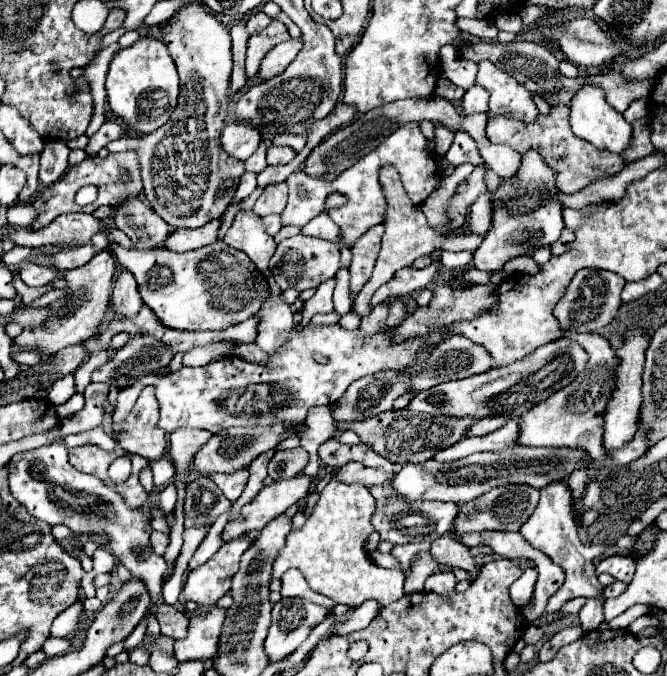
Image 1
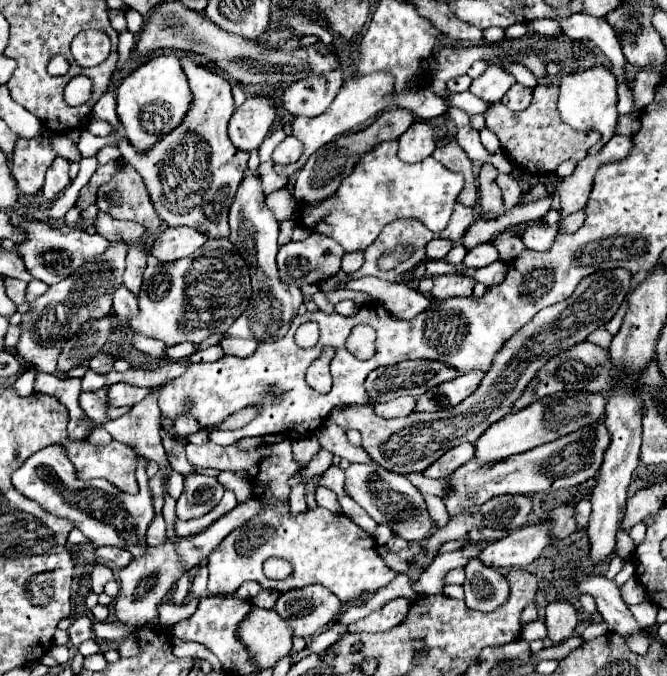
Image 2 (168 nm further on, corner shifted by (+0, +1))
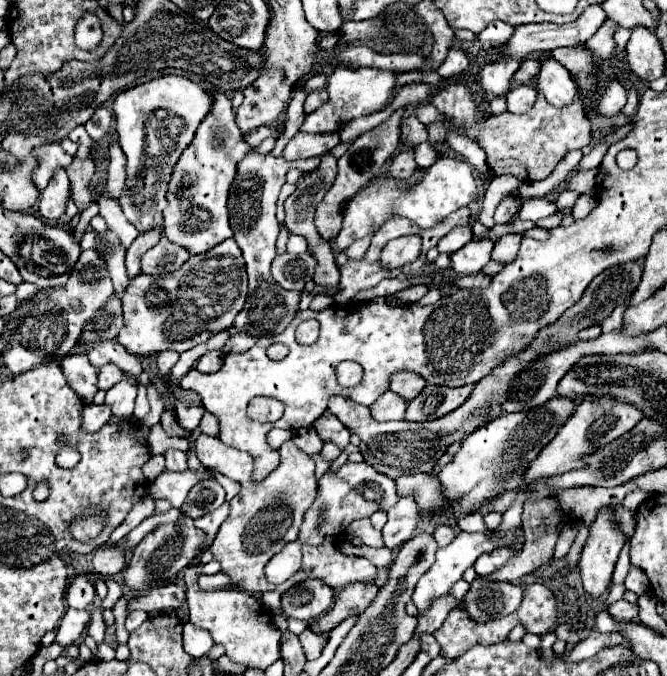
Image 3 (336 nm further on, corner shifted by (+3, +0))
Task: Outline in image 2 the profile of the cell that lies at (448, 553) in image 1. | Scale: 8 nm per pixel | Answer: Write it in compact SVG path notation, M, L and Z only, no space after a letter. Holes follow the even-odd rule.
M472 558L466 566L466 604L480 612L496 610L508 598L508 582L500 570L484 566L480 558Z

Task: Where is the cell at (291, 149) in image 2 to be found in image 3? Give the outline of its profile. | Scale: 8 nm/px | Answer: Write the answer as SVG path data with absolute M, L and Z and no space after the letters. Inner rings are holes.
M297 133L283 151L283 157L289 161L317 157L329 153L339 143L339 133L325 133L325 135L311 135L311 133Z

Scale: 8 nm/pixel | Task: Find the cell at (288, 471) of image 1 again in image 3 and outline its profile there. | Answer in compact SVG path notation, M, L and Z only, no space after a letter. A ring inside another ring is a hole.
M313 427L299 429L299 431L295 433L293 441L295 441L297 447L299 447L301 451L305 451L307 455L315 455L315 453L319 453L321 447L323 447L323 441L319 439L317 431L313 431Z

